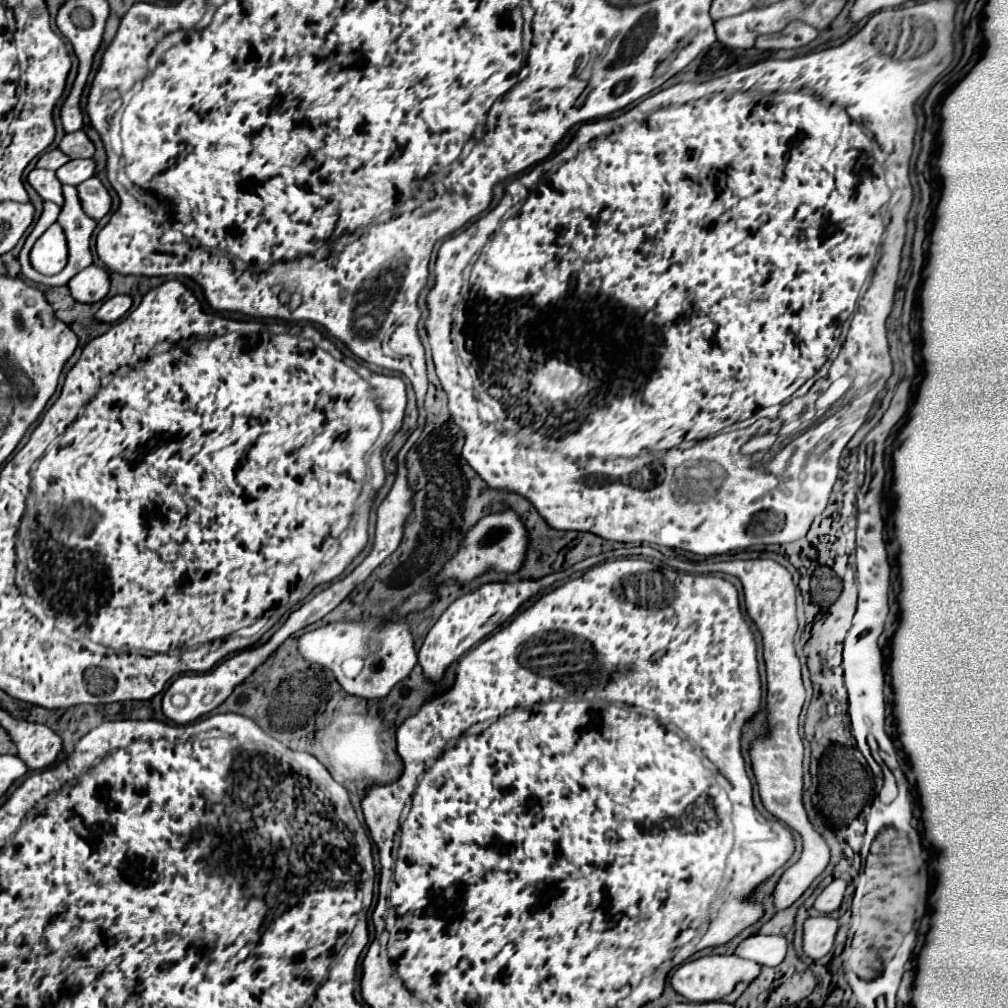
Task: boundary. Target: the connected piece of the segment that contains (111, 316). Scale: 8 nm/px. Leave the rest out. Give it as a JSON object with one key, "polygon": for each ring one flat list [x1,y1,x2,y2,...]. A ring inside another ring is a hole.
{"polygon":[[119,294,119,296,113,296,113,298,107,298,101,308,95,312,95,320,97,322,103,322,103,324,113,324,117,322,127,310,131,308,131,298,125,296,125,294]]}

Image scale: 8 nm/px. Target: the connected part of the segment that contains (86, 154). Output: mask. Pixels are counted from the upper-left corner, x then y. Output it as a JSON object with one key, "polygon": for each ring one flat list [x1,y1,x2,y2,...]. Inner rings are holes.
{"polygon":[[77,130,73,134,65,134,57,148,63,154,67,154,69,158,91,158,95,152,95,146,91,144,91,140,85,136,83,130]]}

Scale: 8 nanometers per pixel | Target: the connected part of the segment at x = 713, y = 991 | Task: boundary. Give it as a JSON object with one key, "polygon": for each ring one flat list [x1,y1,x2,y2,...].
{"polygon":[[709,954,691,962,685,962,677,968,673,974,673,990,687,998,689,1002,713,1002,721,1000,727,994,735,990,739,982,753,982,759,974,759,964,753,960,745,960,739,956,719,956,719,954]]}

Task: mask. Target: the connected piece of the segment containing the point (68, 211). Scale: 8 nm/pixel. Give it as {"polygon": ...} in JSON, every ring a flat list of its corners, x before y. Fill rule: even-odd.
{"polygon":[[63,186,63,198,65,202,61,206,57,222,65,232,67,248,69,248,69,260,65,268,75,268,75,266,83,266,85,254,91,254,89,240,97,222,85,216,85,212,81,210,75,186]]}

